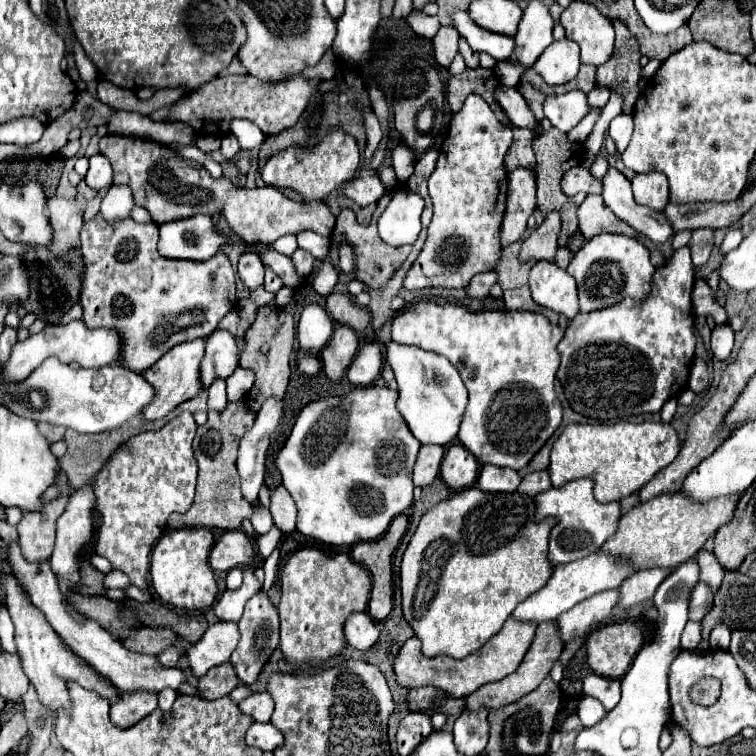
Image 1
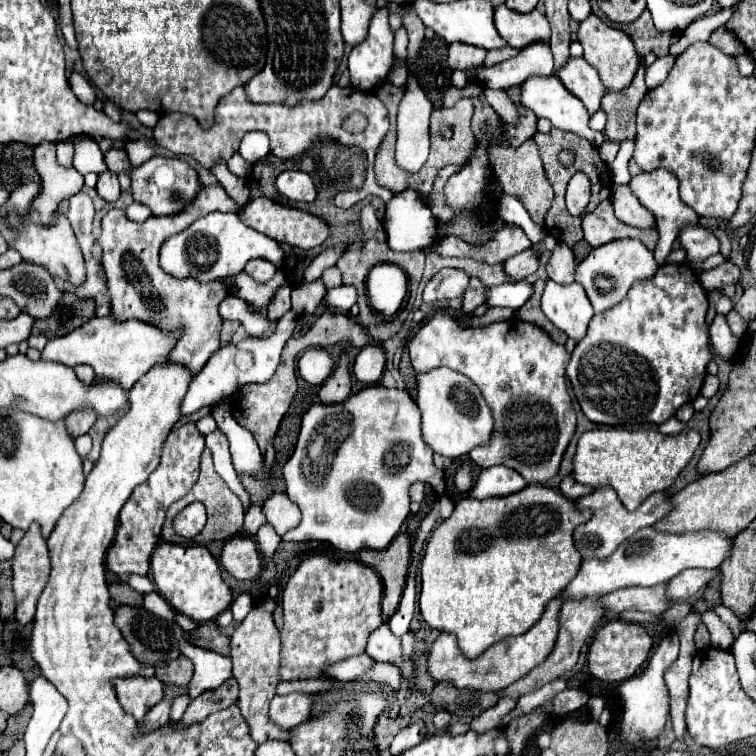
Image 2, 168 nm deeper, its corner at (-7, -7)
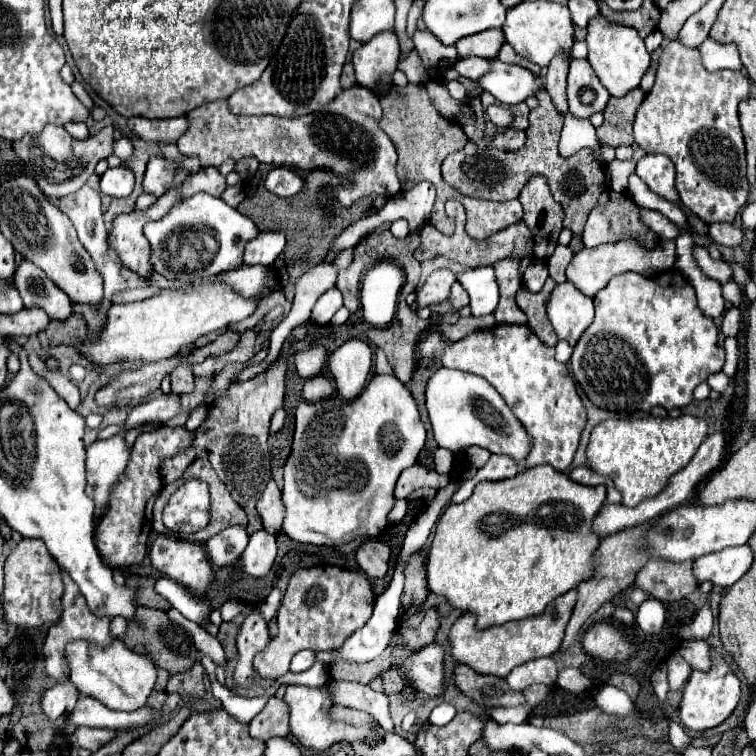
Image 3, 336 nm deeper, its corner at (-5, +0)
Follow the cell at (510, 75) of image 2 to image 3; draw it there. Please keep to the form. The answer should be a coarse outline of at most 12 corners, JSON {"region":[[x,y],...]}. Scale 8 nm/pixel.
{"region":[[468,58],[456,64],[460,76],[478,80],[492,60]]}

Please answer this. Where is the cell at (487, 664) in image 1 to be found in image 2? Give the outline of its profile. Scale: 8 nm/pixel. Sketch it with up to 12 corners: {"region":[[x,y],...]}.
{"region":[[562,599],[530,631],[474,659],[442,633],[430,675],[476,691],[502,691],[554,649]]}

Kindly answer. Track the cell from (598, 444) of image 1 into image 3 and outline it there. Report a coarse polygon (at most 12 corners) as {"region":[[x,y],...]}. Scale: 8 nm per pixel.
{"region":[[702,418],[606,420],[588,466],[624,506],[656,496],[708,426]]}

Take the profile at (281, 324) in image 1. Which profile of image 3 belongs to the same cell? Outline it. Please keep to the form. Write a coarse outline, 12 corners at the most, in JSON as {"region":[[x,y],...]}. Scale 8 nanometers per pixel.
{"region":[[288,360],[238,382],[208,408],[192,448],[160,470],[178,480],[198,456],[262,528],[268,426]]}

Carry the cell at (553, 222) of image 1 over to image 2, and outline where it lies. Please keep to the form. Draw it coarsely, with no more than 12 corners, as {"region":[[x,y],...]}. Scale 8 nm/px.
{"region":[[532,251],[518,253],[504,261],[504,273],[522,281],[538,269]]}

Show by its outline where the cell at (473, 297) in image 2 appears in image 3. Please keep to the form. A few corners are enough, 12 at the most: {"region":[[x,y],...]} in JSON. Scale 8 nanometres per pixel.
{"region":[[454,282],[450,304],[454,310],[468,306],[468,294],[460,282]]}

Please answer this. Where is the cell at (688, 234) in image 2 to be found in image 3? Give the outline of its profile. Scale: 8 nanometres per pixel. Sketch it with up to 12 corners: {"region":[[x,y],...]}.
{"region":[[724,222],[710,224],[714,244],[738,246],[742,230]]}

